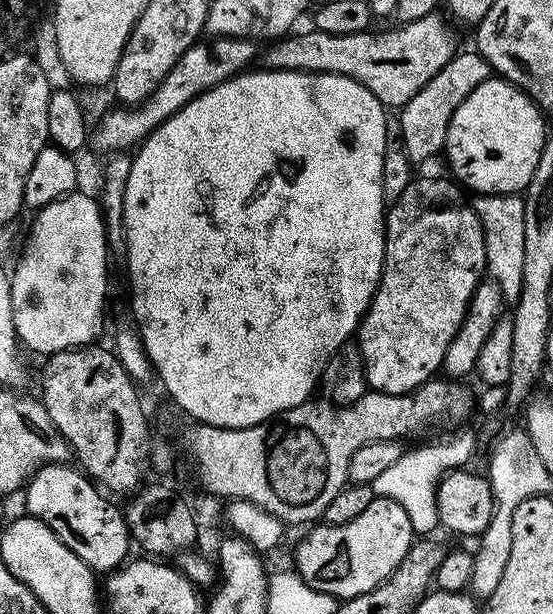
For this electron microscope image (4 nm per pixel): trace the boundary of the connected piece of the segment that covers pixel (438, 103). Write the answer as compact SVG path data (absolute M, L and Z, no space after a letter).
M459 50L456 55L411 100L397 112L396 118L402 130L402 147L408 153L411 164L426 163L433 155L443 154L448 137L448 121L452 113L460 109L460 101L476 89L492 72L488 61L477 50Z

